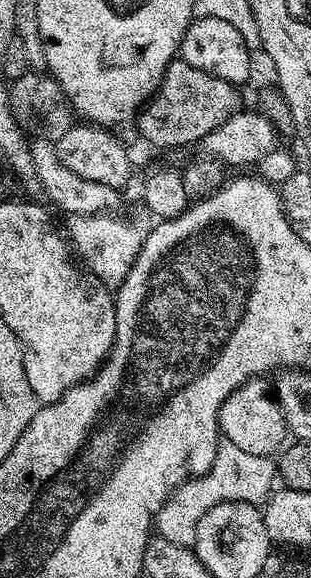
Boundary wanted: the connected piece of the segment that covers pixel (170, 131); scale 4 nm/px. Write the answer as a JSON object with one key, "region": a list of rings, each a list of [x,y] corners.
{"region":[[[178,56],[170,62],[165,70],[163,80],[159,88],[154,92],[153,97],[141,107],[136,119],[135,127],[153,146],[161,150],[173,150],[176,146],[189,146],[200,143],[201,139],[207,137],[219,124],[223,124],[232,114],[242,109],[241,98],[236,94],[234,83],[217,78],[214,74],[203,72],[191,64],[187,64],[184,58]]]}

